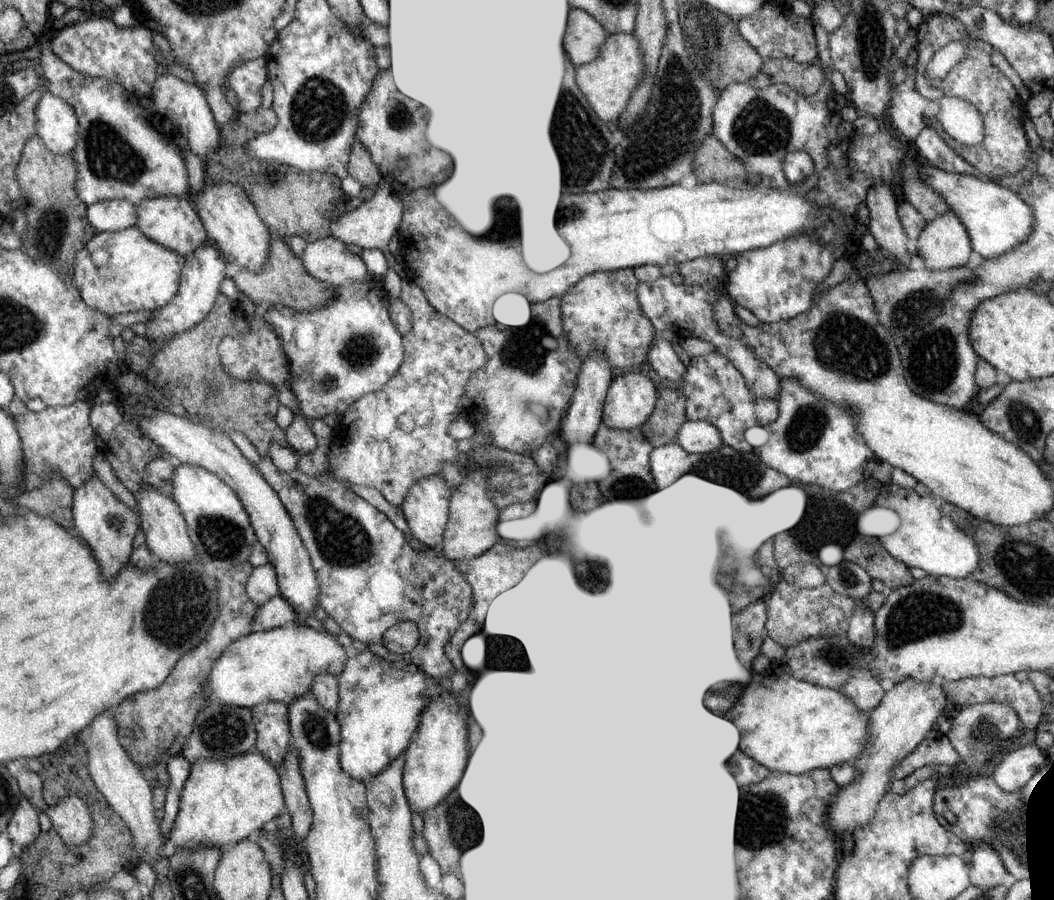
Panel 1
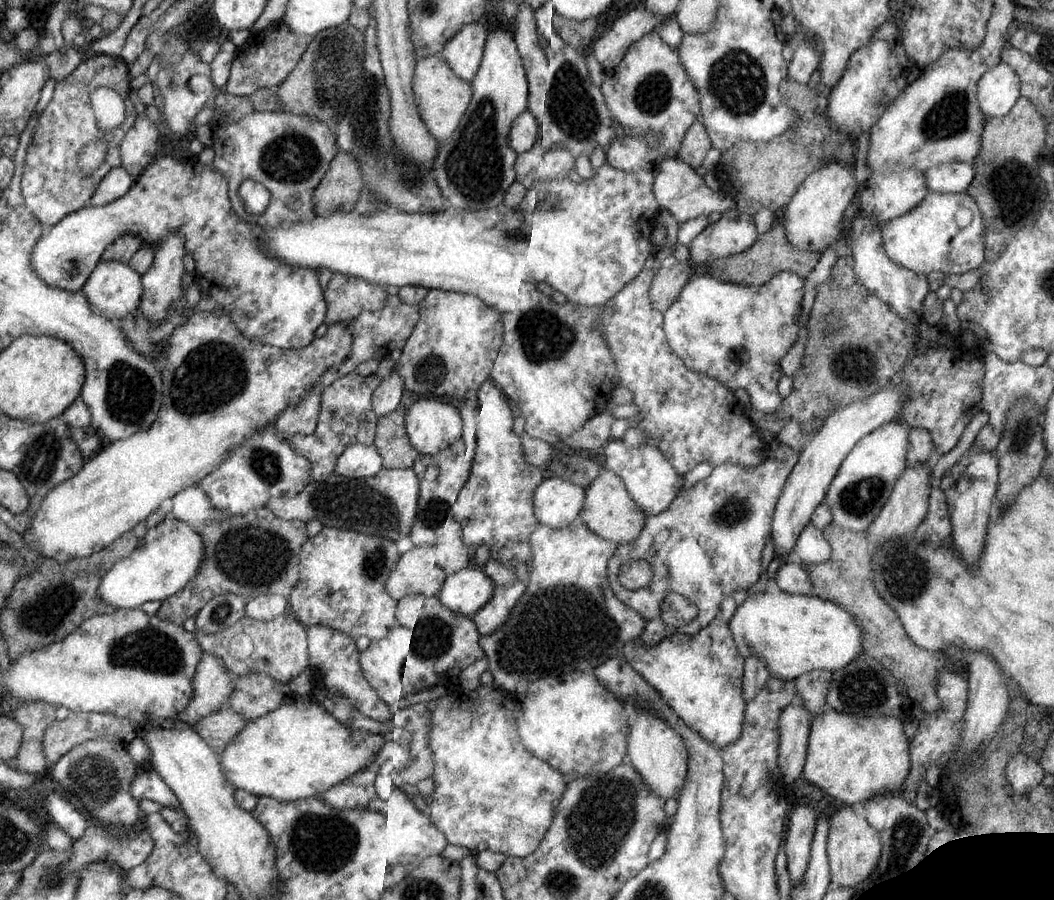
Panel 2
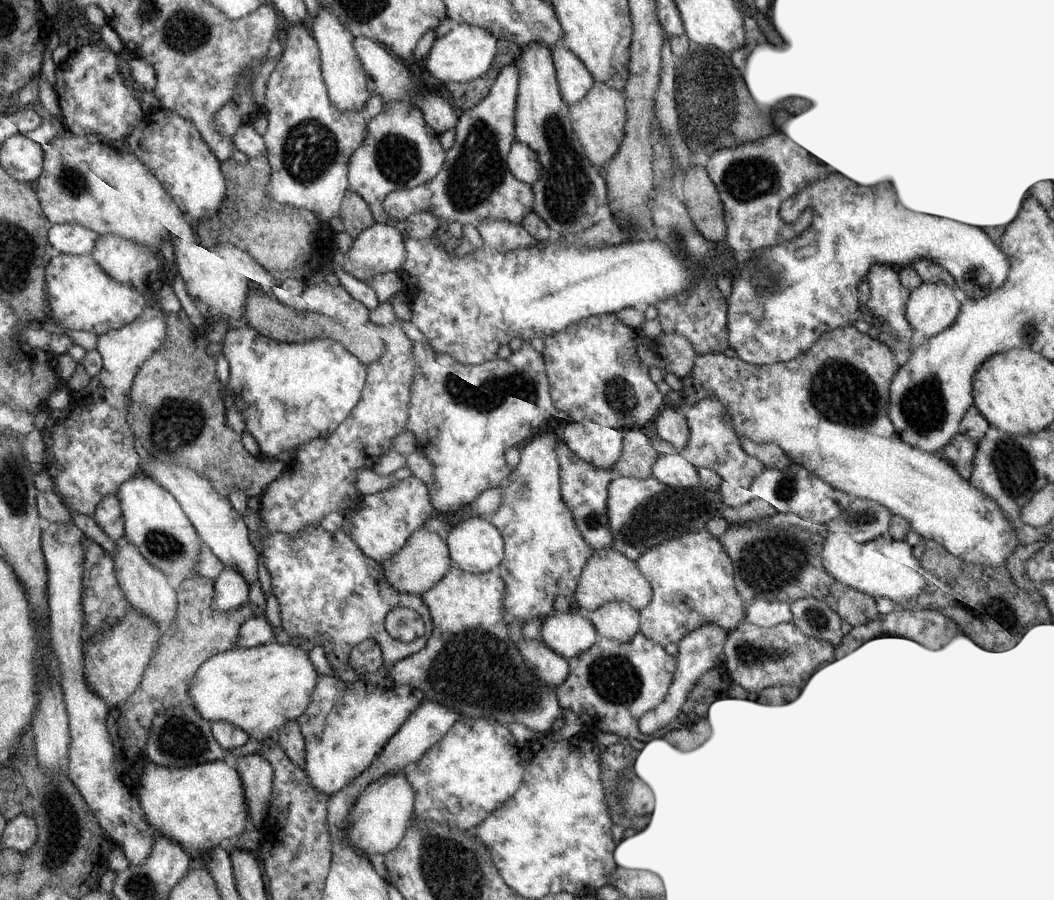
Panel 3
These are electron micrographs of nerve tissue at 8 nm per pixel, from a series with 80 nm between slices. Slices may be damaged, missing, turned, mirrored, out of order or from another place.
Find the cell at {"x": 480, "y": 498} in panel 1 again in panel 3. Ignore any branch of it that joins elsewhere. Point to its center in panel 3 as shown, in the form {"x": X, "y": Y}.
{"x": 414, "y": 568}

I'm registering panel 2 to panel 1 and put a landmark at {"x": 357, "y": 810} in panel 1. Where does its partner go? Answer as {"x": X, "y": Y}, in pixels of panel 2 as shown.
{"x": 731, "y": 782}

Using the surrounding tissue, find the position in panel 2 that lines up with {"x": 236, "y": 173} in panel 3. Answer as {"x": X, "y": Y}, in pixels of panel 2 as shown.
{"x": 815, "y": 103}

